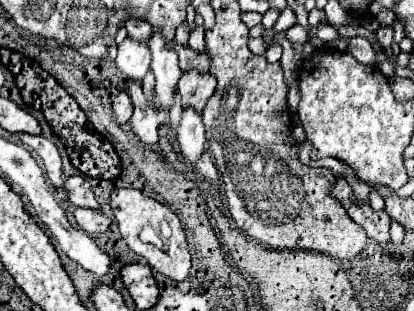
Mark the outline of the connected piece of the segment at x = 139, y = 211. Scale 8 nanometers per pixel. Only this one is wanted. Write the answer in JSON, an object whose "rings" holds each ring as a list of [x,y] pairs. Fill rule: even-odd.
{"rings":[[[116,189],[112,193],[112,211],[116,215],[116,221],[118,221],[122,239],[128,243],[128,247],[136,255],[140,255],[142,259],[146,259],[146,263],[154,271],[158,271],[164,277],[170,277],[174,281],[184,281],[188,277],[188,271],[190,271],[190,253],[188,253],[188,247],[186,247],[186,235],[182,231],[182,223],[180,223],[178,215],[172,209],[168,209],[166,205],[158,203],[152,197],[146,197],[142,191],[136,191],[136,189]],[[148,223],[160,235],[160,239],[164,243],[164,251],[158,249],[158,247],[154,247],[154,245],[150,245],[150,243],[142,243],[138,239],[138,233]]]}

